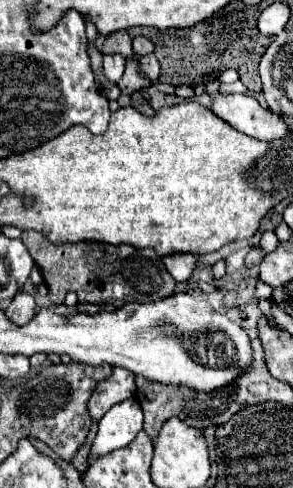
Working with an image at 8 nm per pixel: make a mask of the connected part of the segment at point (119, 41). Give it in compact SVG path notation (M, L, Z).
M119 30L119 32L113 32L105 38L103 42L103 48L101 48L103 54L109 54L109 52L119 52L123 54L125 58L133 58L133 50L131 50L131 38L125 30Z

